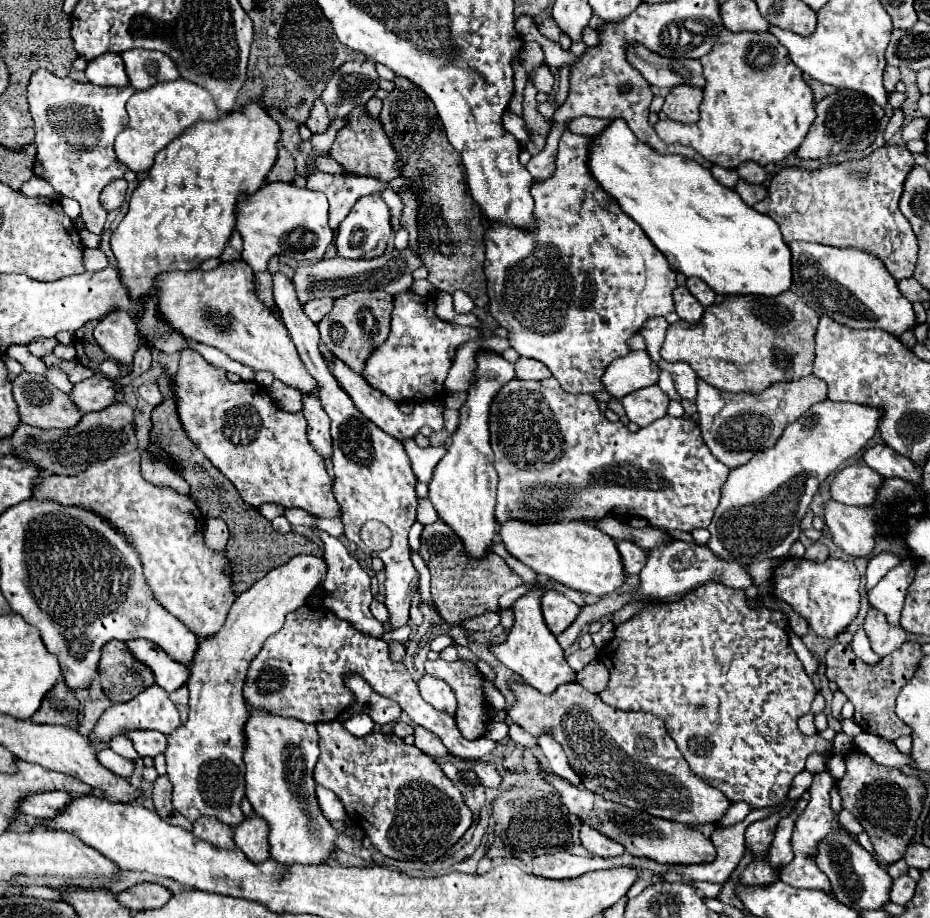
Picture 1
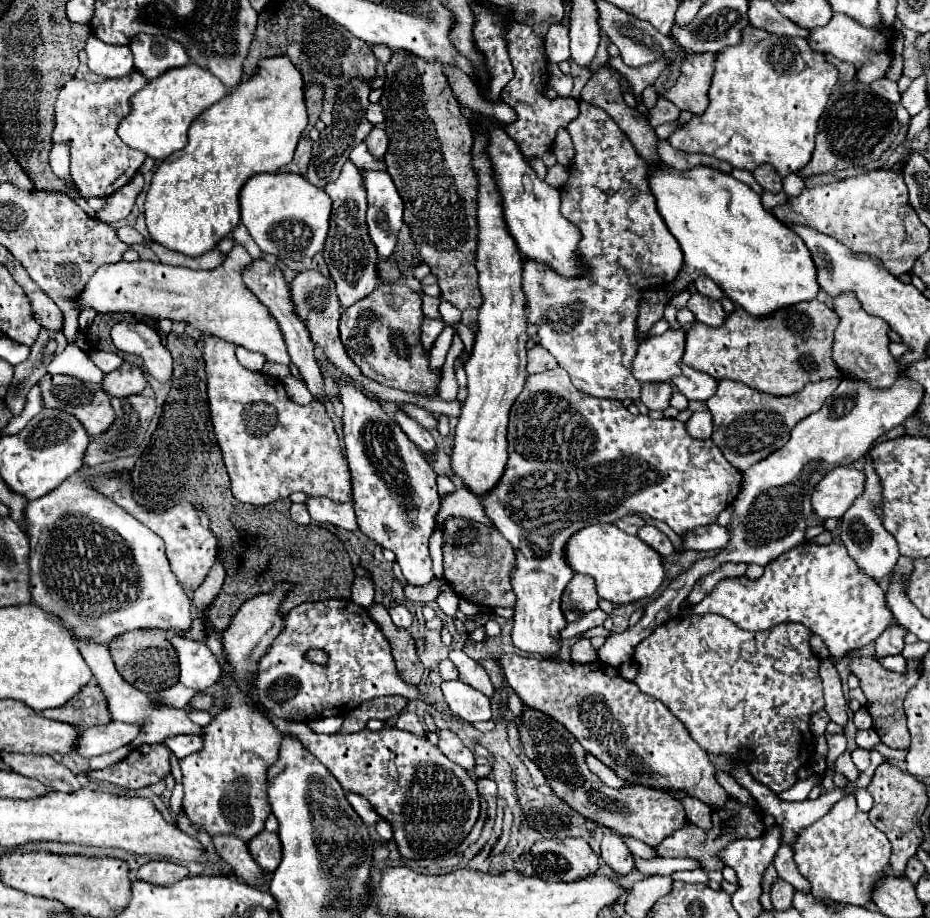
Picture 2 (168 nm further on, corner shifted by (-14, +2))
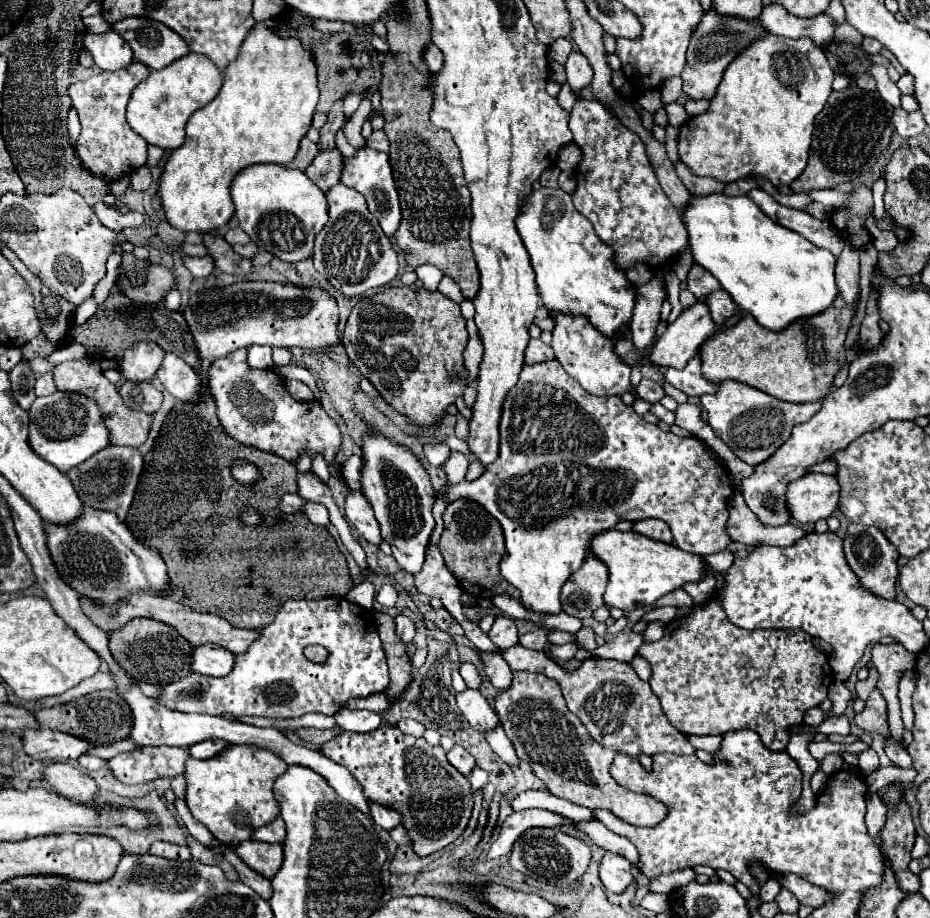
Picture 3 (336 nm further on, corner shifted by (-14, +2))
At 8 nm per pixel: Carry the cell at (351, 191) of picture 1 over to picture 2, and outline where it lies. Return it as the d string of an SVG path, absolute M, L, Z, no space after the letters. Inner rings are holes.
M346 160L342 172L336 182L326 184L326 194L332 198L332 214L330 214L330 230L324 246L324 262L328 264L330 278L336 284L338 298L344 308L354 302L366 298L380 282L378 278L378 254L374 242L370 242L368 226L366 226L366 190L362 188L362 180L358 178L358 168L352 160Z

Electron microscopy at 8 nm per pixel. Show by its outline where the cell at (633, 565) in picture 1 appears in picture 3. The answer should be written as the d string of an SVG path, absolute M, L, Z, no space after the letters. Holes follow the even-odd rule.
M638 520L634 522L634 532L648 536L652 540L658 540L658 542L666 542L666 544L672 542L672 532L668 524L662 520Z

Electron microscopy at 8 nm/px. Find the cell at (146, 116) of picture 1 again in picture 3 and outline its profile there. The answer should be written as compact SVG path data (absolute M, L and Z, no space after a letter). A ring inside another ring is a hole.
M190 52L162 70L152 70L150 76L134 88L126 106L126 120L130 128L148 144L162 150L176 150L184 142L184 128L188 118L196 110L210 104L214 96L218 96L220 86L222 72L206 56Z

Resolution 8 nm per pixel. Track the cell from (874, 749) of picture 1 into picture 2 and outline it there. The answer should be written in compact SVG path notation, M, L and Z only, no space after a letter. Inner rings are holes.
M870 728L870 730L858 730L858 734L856 734L856 744L860 746L860 748L866 748L866 750L870 750L874 744L878 744L880 742L880 738L878 738L878 734Z

